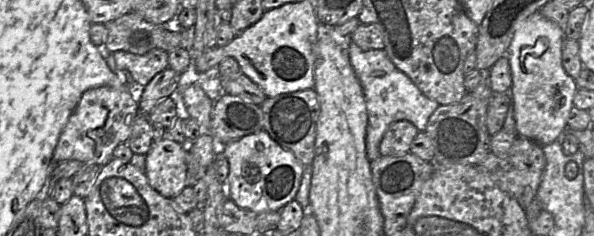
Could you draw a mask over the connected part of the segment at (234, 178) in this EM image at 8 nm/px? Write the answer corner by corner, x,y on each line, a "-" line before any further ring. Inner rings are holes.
261,130
219,146
229,162
226,191
237,206
257,213
280,211
295,199
304,165
291,151
276,143
267,132

